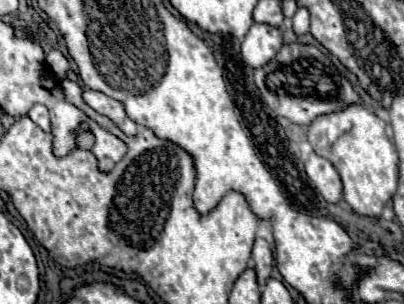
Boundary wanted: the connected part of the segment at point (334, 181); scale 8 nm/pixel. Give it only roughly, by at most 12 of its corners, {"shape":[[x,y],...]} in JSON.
{"shape":[[313,153],[309,179],[329,203],[343,203],[343,183],[327,159]]}

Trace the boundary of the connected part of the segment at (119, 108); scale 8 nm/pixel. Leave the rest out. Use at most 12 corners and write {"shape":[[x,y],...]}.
{"shape":[[83,91],[83,101],[109,117],[125,135],[135,135],[137,125],[123,105],[107,95]]}

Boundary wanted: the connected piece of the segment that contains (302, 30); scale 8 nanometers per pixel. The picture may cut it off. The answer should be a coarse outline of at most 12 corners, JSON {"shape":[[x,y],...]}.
{"shape":[[297,9],[295,35],[309,33],[309,11]]}

